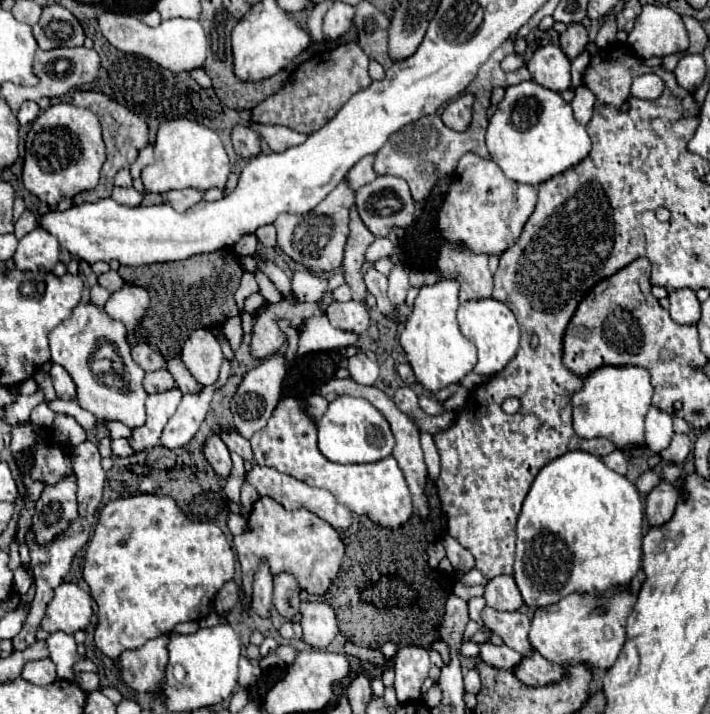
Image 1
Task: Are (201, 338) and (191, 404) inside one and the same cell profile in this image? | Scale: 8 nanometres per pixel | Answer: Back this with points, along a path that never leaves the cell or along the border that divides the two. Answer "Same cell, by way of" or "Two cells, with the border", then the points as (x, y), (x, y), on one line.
Two cells, with the border (204, 387), (212, 386), (213, 384), (215, 384), (215, 382), (217, 382), (220, 376), (220, 369), (222, 368), (222, 363), (224, 362), (224, 359)

